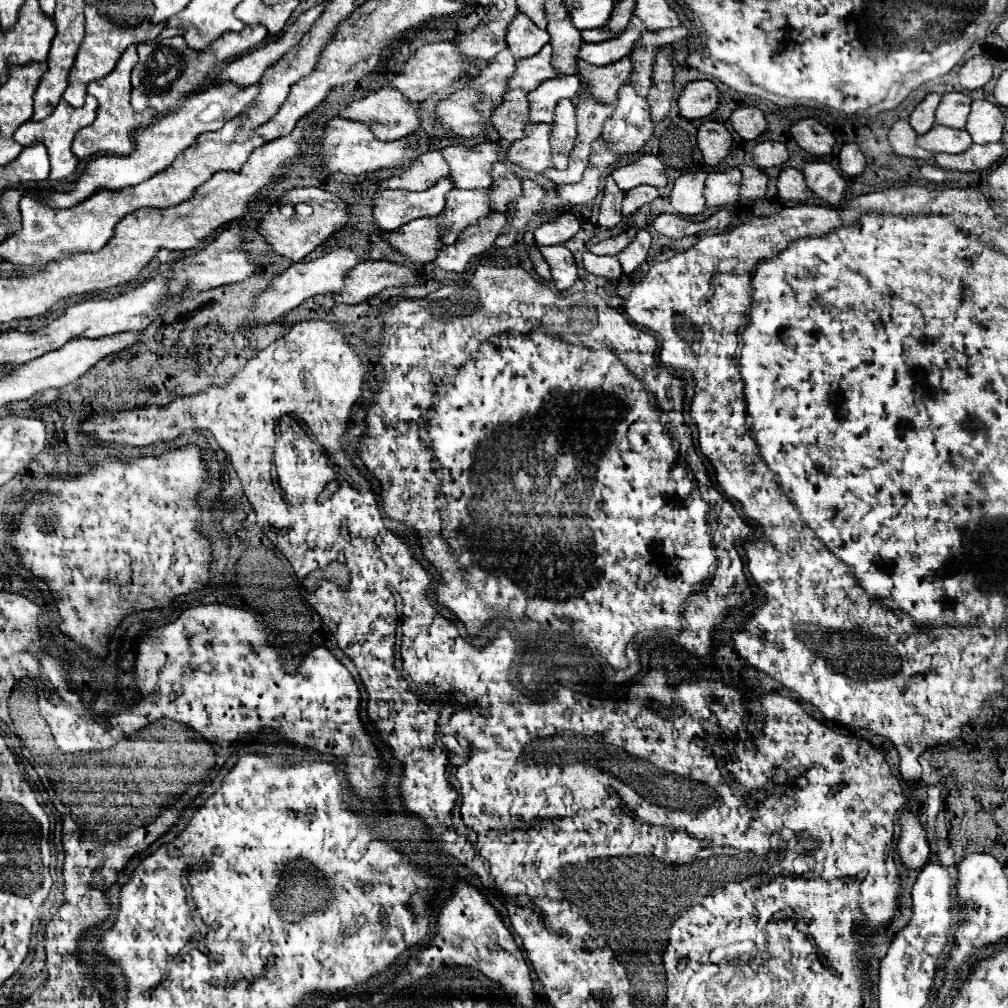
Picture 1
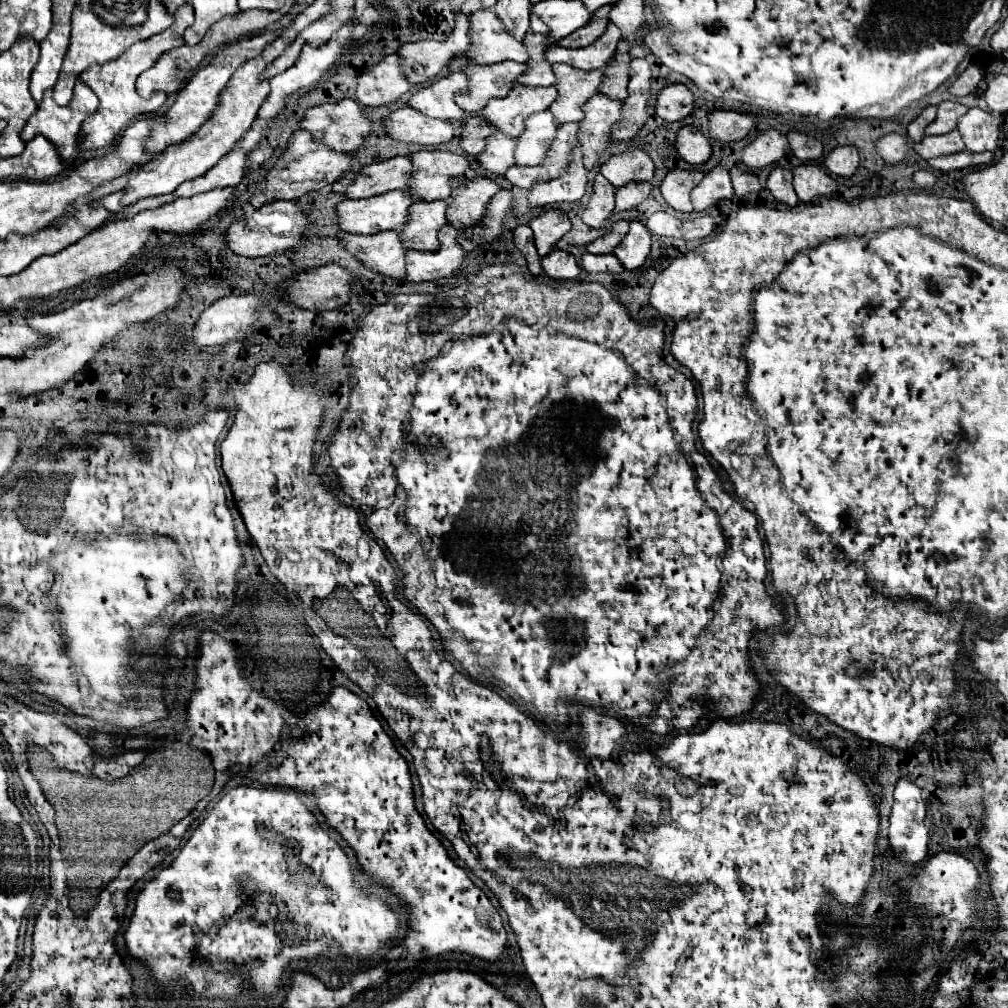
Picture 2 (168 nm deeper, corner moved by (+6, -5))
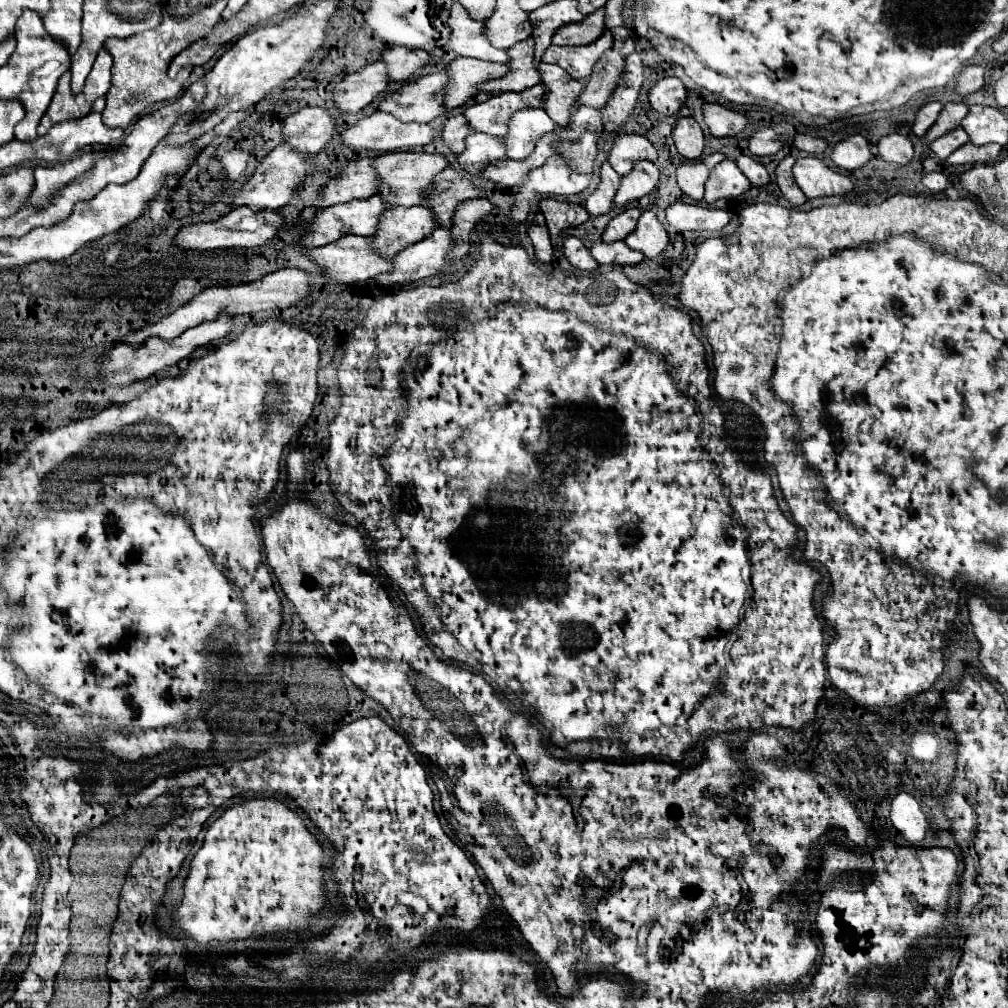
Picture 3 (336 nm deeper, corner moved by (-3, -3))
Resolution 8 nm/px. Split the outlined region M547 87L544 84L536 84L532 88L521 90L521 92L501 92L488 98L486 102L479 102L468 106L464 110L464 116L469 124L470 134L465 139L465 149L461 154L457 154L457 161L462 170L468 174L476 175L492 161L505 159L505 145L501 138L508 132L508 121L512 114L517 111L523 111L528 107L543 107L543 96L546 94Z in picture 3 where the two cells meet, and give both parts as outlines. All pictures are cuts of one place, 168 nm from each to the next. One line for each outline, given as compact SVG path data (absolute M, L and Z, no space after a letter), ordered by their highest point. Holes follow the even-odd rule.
M541 83L521 92L497 93L486 102L468 106L463 115L468 121L470 131L501 139L507 135L508 121L511 120L512 114L528 107L543 107L546 91L547 87Z
M470 131L465 139L465 149L457 156L462 170L476 175L492 161L505 159L505 145L496 136Z

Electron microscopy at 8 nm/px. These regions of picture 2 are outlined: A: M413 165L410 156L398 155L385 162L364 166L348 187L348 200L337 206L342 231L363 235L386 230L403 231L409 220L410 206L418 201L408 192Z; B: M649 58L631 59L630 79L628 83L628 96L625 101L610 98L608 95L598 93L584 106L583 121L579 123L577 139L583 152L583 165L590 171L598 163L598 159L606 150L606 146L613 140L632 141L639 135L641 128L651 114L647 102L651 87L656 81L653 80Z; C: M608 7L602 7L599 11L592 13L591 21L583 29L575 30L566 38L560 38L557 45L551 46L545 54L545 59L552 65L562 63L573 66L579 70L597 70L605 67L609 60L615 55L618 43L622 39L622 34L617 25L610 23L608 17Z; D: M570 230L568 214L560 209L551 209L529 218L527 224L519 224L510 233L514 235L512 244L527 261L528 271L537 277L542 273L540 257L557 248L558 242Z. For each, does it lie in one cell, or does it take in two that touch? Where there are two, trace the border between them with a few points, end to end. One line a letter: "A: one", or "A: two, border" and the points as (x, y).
A: two, border (407, 191), (392, 189), (365, 198), (348, 199)
B: two, border (623, 101), (621, 119), (611, 130), (612, 138)
C: two, border (610, 23), (605, 28), (605, 31), (589, 45), (577, 48), (557, 45)
D: two, border (527, 223), (532, 232), (534, 247), (539, 257)

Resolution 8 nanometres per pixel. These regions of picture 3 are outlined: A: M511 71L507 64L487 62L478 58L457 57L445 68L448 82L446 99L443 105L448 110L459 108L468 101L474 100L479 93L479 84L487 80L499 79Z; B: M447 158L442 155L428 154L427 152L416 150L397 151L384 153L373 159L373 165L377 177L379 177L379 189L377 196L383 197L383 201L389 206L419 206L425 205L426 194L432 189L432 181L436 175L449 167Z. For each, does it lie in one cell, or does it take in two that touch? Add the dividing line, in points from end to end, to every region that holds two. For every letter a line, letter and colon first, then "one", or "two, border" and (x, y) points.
A: one
B: one

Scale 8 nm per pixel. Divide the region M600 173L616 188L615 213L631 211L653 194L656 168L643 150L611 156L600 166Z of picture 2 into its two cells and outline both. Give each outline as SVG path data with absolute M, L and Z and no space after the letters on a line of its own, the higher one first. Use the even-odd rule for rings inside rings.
M639 149L611 156L600 166L600 173L616 189L630 182L654 182L656 168L651 157Z
M630 182L616 189L614 212L631 211L653 194L654 184L649 182Z

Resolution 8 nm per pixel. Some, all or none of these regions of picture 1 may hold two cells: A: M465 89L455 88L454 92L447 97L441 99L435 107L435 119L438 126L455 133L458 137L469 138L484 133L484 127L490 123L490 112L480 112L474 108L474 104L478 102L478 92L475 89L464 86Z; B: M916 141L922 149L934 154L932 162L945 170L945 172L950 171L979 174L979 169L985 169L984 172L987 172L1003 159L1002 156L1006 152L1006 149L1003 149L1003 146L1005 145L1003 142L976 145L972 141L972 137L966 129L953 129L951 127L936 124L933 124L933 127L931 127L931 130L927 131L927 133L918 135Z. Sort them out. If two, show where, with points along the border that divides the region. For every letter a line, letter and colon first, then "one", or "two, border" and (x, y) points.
A: one
B: two, border (974, 144), (961, 152), (938, 152), (934, 154)

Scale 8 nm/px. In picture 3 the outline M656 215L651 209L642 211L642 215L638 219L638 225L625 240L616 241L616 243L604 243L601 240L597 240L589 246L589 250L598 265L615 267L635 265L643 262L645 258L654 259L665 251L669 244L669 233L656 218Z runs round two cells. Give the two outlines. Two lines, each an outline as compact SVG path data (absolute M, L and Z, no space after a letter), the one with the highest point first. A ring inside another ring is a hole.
M651 209L642 211L638 225L625 239L629 248L643 252L649 259L658 257L669 244L669 233L656 215Z
M597 240L589 246L589 250L599 266L622 267L639 264L645 259L643 252L629 248L625 240L616 241L616 243Z

